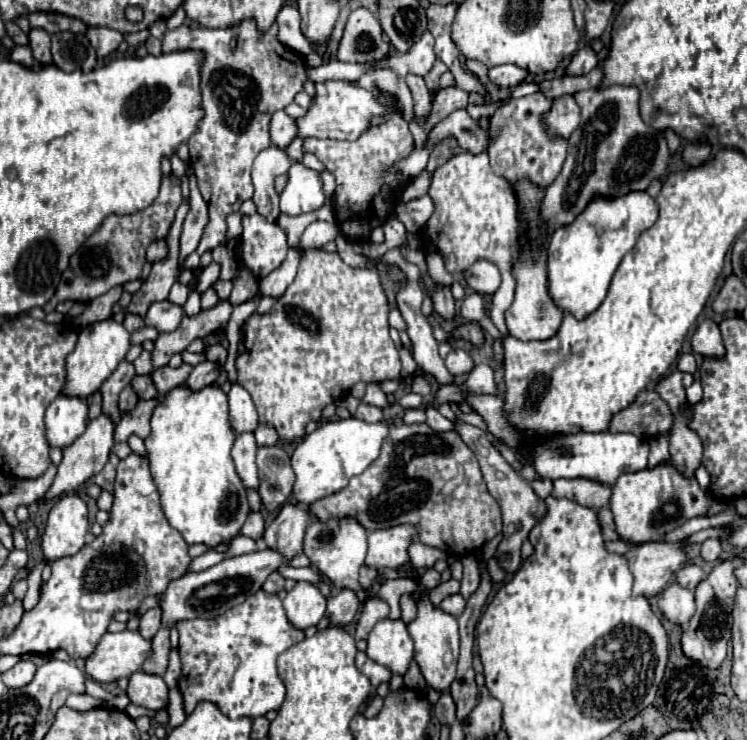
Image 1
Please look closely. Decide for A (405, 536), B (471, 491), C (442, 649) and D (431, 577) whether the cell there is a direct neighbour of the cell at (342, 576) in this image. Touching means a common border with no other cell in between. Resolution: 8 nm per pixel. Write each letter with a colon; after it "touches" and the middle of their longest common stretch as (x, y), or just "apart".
A: touches (366, 548)
B: touches (343, 518)
C: apart
D: apart

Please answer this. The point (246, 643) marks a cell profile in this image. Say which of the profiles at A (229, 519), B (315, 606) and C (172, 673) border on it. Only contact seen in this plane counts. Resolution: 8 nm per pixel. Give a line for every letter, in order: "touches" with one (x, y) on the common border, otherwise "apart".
A: apart
B: touches (289, 619)
C: touches (181, 667)

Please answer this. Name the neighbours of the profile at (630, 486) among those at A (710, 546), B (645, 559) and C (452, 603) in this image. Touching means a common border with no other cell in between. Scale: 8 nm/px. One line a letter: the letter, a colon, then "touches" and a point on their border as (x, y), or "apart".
A: apart
B: touches (651, 542)
C: apart

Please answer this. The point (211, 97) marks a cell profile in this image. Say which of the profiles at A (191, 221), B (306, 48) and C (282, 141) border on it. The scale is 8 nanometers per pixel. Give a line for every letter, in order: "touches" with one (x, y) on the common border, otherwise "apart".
A: touches (207, 216)
B: touches (285, 43)
C: touches (269, 123)

